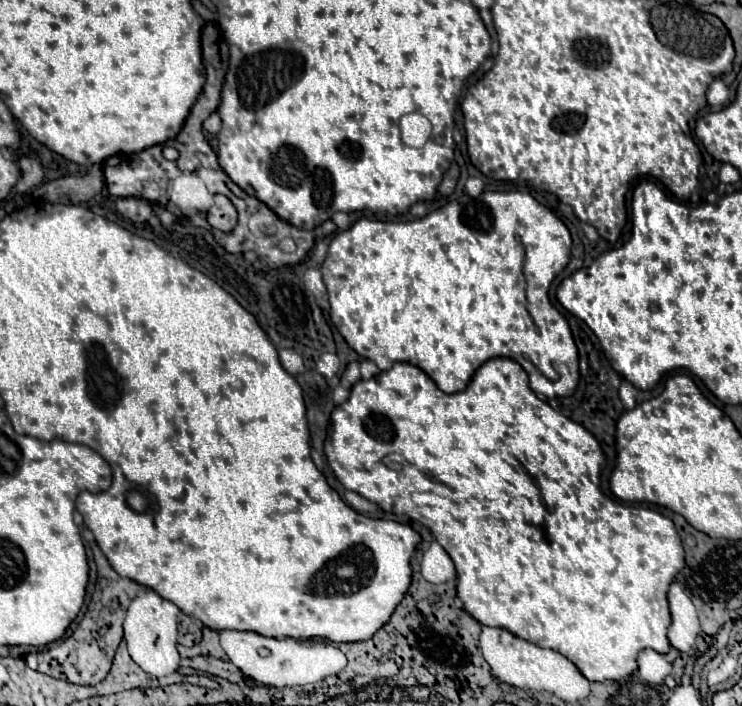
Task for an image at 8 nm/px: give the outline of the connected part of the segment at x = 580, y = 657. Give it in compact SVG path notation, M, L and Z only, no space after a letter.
M491 358L487 360L473 376L473 380L469 382L469 386L463 390L463 392L457 392L457 394L445 394L437 388L437 384L417 366L413 364L407 364L407 362L397 362L393 364L391 370L387 372L381 372L379 376L371 378L371 380L359 380L353 388L351 388L351 396L345 404L337 406L333 416L331 416L331 422L333 422L333 436L331 436L331 446L333 446L333 456L335 460L331 460L331 466L333 466L333 472L335 476L339 478L339 482L347 488L347 490L353 490L357 494L361 494L363 498L379 504L385 512L393 512L393 514L405 514L409 516L411 520L417 520L421 524L425 524L433 536L437 538L437 542L445 548L445 552L451 556L451 560L455 562L455 568L457 568L457 596L463 600L463 606L465 610L475 618L475 620L481 620L483 626L495 626L495 628L503 628L503 630L509 630L511 634L531 642L531 644L537 644L541 648L551 648L559 654L563 654L565 658L573 660L573 664L577 664L577 668L581 668L581 674L591 680L591 682L605 682L605 680L621 680L621 678L627 678L629 674L633 674L637 670L637 654L645 648L653 648L657 652L669 652L671 650L671 644L669 644L669 638L667 638L667 628L671 626L671 614L669 614L669 604L667 604L667 590L673 582L673 578L683 570L685 566L685 552L683 552L683 544L681 544L681 538L675 530L675 524L671 522L671 518L655 512L655 510L649 510L649 508L641 508L641 506L631 506L631 504L623 504L623 502L615 502L611 498L607 498L601 490L599 490L599 476L601 476L601 466L605 464L605 456L603 456L603 450L597 442L597 438L587 432L581 424L569 420L567 416L563 416L561 412L553 410L547 402L539 400L535 396L535 392L529 388L529 382L527 382L527 372L511 358Z

